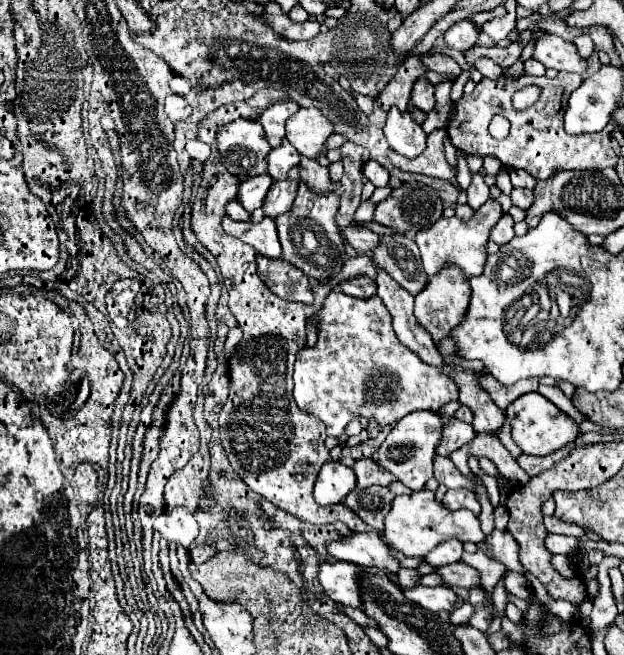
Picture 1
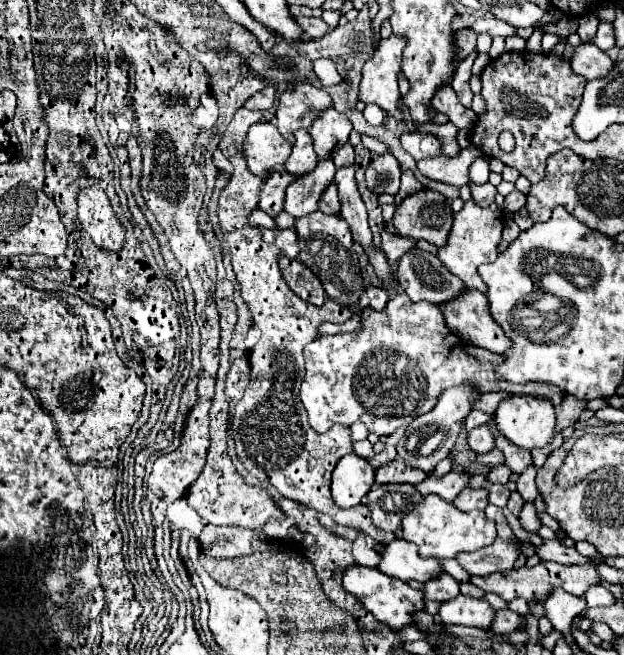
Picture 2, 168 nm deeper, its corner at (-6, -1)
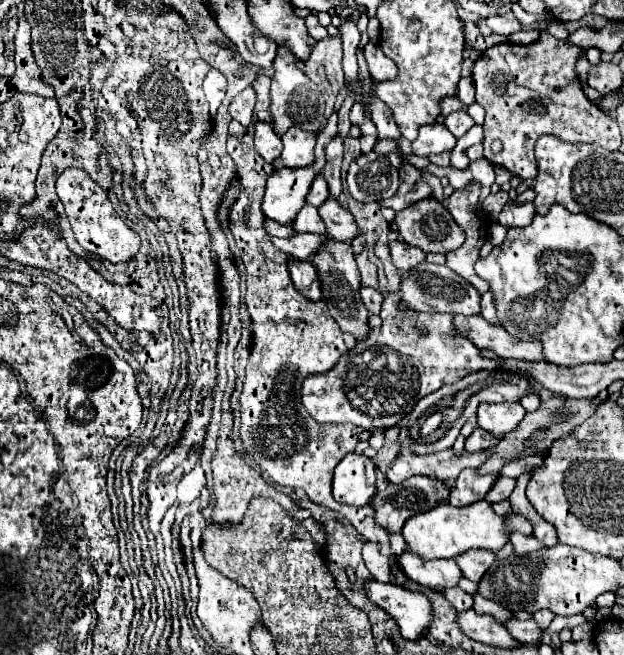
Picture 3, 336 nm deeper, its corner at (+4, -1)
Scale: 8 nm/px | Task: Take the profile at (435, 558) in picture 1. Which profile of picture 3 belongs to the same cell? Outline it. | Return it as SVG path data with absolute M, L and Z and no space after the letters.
M477 549L477 550L468 550L460 556L454 558L460 572L472 580L472 582L480 582L480 578L484 576L484 572L492 566L492 562L496 560L496 554L492 550L486 549Z

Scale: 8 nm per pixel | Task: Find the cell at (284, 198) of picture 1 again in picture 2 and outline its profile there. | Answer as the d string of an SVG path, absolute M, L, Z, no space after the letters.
M320 160L318 166L306 174L304 178L292 182L286 190L286 212L294 218L306 216L310 212L318 210L318 198L322 196L322 190L330 186L334 178L334 162L332 160Z

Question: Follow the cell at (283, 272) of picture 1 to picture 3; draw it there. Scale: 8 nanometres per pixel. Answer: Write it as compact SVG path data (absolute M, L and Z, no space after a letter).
M290 258L288 260L288 272L292 278L292 284L296 290L300 290L302 296L306 296L308 300L320 300L320 280L316 278L316 270L312 270L312 264L308 260L300 262Z

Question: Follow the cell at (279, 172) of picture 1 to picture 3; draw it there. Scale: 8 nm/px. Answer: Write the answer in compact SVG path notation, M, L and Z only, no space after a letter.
M290 128L282 136L282 142L284 142L284 150L280 158L286 168L300 168L314 162L314 144L316 144L314 132Z

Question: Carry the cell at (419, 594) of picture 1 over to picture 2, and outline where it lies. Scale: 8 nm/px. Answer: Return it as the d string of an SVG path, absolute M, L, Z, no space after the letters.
M460 594L454 600L440 604L440 618L444 624L462 624L490 630L490 622L494 620L494 608L486 600Z

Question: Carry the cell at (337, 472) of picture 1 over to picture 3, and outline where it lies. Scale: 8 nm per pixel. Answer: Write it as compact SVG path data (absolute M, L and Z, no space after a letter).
M346 454L334 468L332 496L340 504L364 506L376 492L374 462L368 456Z

